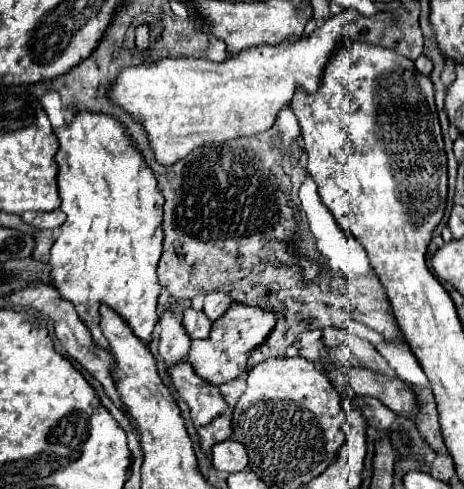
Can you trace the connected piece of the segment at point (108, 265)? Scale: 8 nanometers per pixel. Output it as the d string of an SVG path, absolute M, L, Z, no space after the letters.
M77 110L71 118L69 124L63 124L59 128L53 128L53 134L59 140L59 152L55 156L57 164L59 164L59 194L61 194L61 210L67 214L67 220L63 222L63 226L59 228L61 234L55 240L53 248L51 248L51 258L49 258L49 266L51 266L51 278L55 288L59 290L61 298L71 302L79 314L79 318L85 322L85 326L91 330L95 344L101 344L107 348L105 344L105 336L99 330L99 304L107 304L111 310L115 310L119 316L125 318L125 322L131 326L131 330L143 340L151 340L151 334L155 330L155 324L159 322L157 316L157 296L161 292L161 286L157 284L157 262L161 256L161 242L163 242L163 232L161 232L161 220L163 220L163 194L157 186L157 180L153 176L153 170L147 166L147 162L143 160L141 150L137 148L137 144L133 142L133 138L129 136L127 128L111 114L103 114L103 112L89 112L89 110Z

